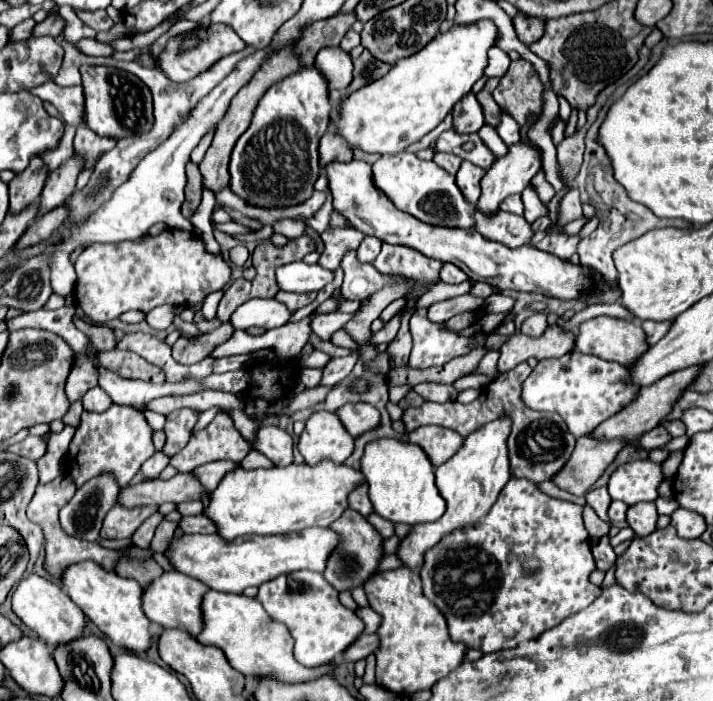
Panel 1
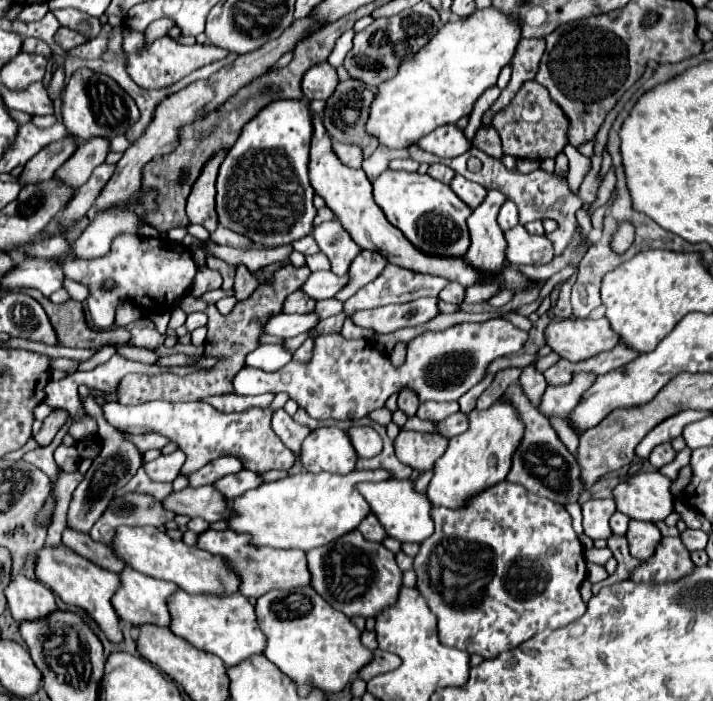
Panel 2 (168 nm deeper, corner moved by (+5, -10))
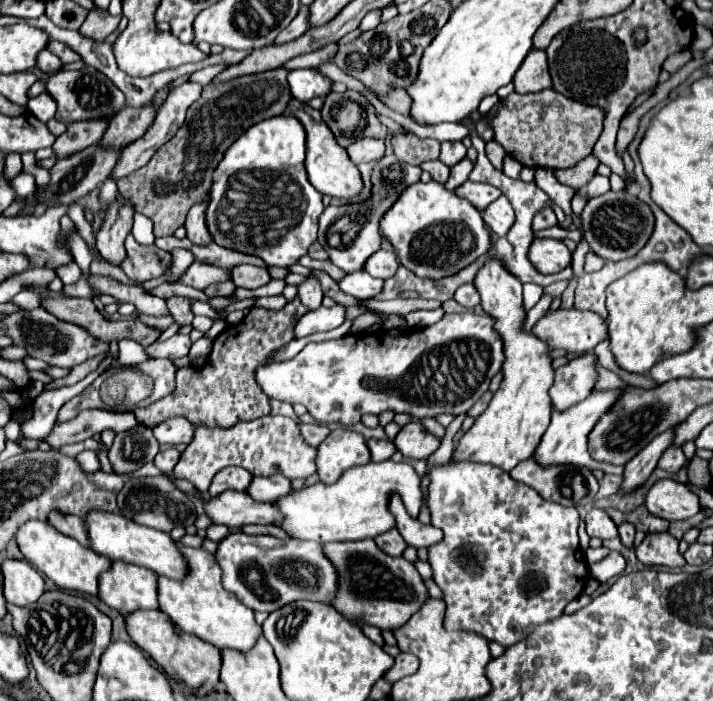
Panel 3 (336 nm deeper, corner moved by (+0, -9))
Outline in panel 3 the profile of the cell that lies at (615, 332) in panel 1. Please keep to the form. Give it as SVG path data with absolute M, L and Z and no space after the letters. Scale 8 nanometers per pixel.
M550 309L532 327L532 335L546 341L550 349L580 353L594 349L606 339L606 323L598 313L580 309Z

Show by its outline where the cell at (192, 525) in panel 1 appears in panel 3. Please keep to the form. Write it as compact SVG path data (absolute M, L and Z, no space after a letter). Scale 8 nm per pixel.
M232 531L218 543L216 559L224 571L224 589L234 593L252 611L274 613L300 599L332 605L338 591L338 571L316 541L282 541L272 535L246 535L242 531Z

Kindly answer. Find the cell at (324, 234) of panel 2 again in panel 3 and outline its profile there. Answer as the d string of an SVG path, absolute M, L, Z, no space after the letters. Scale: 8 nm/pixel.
M396 155L382 157L372 169L372 195L362 203L346 203L346 205L328 205L320 215L320 231L318 243L328 251L330 261L338 265L346 273L360 271L366 259L382 247L382 237L378 233L378 223L384 213L396 203L400 193L420 181L422 169L416 165L402 163Z

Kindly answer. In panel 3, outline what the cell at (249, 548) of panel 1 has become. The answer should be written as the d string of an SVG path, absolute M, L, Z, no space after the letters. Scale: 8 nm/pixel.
M92 509L86 515L84 525L86 525L86 531L88 531L90 549L108 557L110 561L116 561L116 559L128 561L128 563L152 569L154 573L170 577L170 579L184 575L184 559L180 557L180 551L176 549L176 545L174 545L174 541L168 533L132 523L130 519L124 519L118 513L112 515L112 513L106 513L106 511L96 511L96 509Z

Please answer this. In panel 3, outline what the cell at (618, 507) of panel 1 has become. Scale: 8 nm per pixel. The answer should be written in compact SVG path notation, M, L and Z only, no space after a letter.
M624 523L624 525L620 525L620 541L622 541L622 545L626 547L626 549L634 549L634 535L636 535L636 529L634 529L634 525L632 523Z

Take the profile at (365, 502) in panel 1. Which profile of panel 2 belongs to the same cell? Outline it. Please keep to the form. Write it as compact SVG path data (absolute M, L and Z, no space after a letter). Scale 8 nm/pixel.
M369 512L365 518L363 518L363 522L359 524L359 528L357 528L367 540L373 540L373 542L381 542L387 534L385 534L385 530L383 530L383 526L379 524L379 520L375 518L375 514L373 512Z

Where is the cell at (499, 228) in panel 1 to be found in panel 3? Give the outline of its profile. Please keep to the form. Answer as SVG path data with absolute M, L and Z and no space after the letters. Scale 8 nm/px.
M534 239L528 259L540 273L548 275L568 267L572 263L572 251L558 239Z

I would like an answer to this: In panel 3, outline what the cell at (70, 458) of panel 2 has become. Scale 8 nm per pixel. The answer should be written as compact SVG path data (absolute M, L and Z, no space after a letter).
M82 451L82 453L78 455L78 461L82 463L84 471L88 471L88 473L100 471L100 461L98 461L98 457L96 457L94 451Z

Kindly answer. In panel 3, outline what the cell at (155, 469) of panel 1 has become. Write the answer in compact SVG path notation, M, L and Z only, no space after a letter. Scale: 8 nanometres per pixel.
M170 447L170 449L164 449L164 451L160 451L160 453L156 455L154 463L156 463L156 467L158 467L162 473L172 473L174 465L178 463L178 457L180 457L178 449Z

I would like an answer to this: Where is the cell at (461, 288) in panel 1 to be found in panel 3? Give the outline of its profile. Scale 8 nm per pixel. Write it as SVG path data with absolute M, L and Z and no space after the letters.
M488 261L488 265L484 265L484 269L480 269L480 273L476 275L474 285L482 295L482 309L494 319L494 329L504 341L506 361L502 365L500 389L492 397L488 409L474 421L472 429L464 433L452 459L492 463L504 471L510 471L520 461L532 457L536 441L540 441L544 429L550 425L552 403L548 389L554 383L554 367L550 347L524 331L526 311L522 307L520 281L516 281L516 277L512 277L510 273L504 273L500 261Z

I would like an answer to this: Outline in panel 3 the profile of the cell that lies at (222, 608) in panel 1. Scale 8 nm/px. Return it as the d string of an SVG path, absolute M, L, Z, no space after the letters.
M176 541L178 551L188 563L188 573L182 581L158 577L158 605L184 633L198 635L200 639L216 645L218 649L230 647L238 651L248 651L256 643L256 637L262 635L262 627L254 621L254 611L236 599L234 593L228 593L222 587L220 575L222 569L212 553L206 549L192 549Z

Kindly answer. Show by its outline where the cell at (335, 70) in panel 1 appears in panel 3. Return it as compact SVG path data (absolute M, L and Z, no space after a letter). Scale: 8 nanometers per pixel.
M292 69L288 73L288 87L294 99L310 101L314 97L326 97L332 81L320 75L316 69Z

